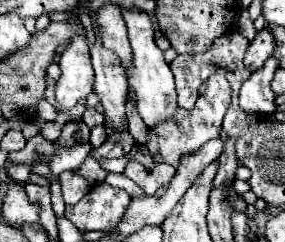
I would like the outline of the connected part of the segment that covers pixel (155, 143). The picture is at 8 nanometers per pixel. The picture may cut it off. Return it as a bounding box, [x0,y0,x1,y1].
[144,75,230,167]

